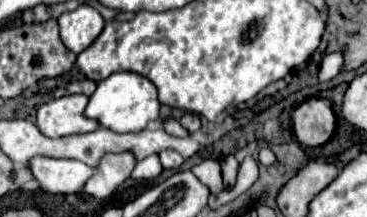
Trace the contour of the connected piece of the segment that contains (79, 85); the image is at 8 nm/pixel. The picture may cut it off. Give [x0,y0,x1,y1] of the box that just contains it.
[54,79,96,97]

